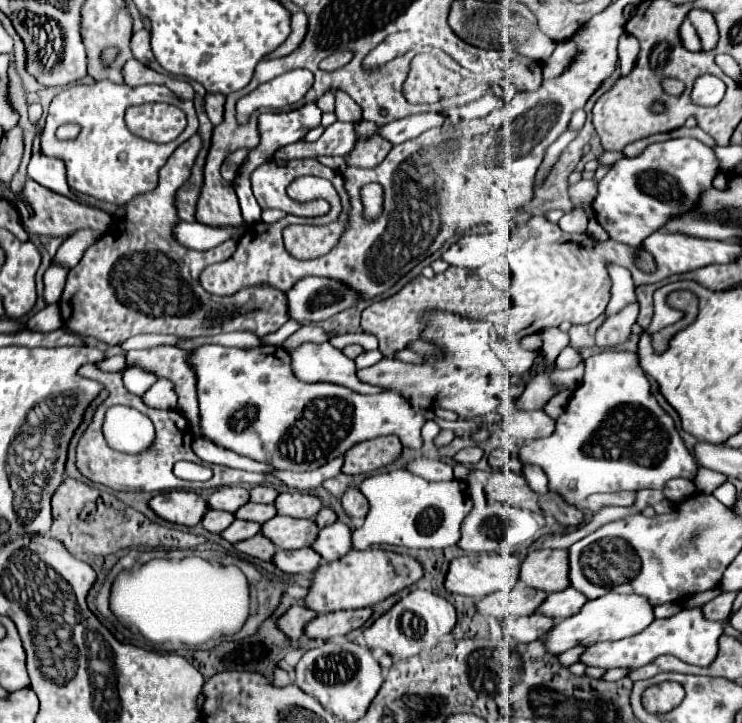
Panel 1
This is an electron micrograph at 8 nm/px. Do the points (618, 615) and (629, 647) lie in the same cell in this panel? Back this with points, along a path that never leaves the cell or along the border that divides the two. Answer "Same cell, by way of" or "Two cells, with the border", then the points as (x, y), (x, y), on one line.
Two cells, with the border (586, 648), (600, 642), (616, 641), (624, 638), (637, 636), (642, 630), (645, 630), (655, 619)

